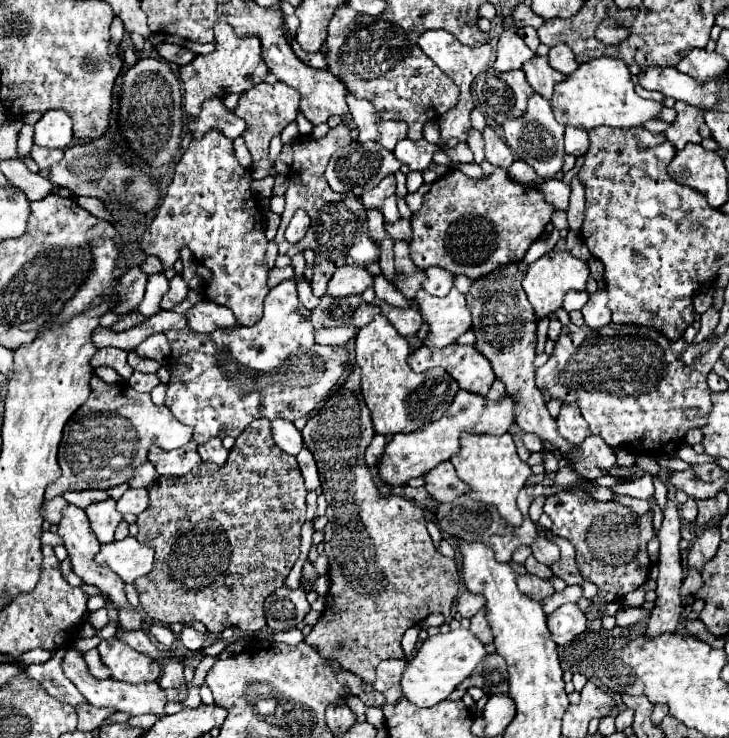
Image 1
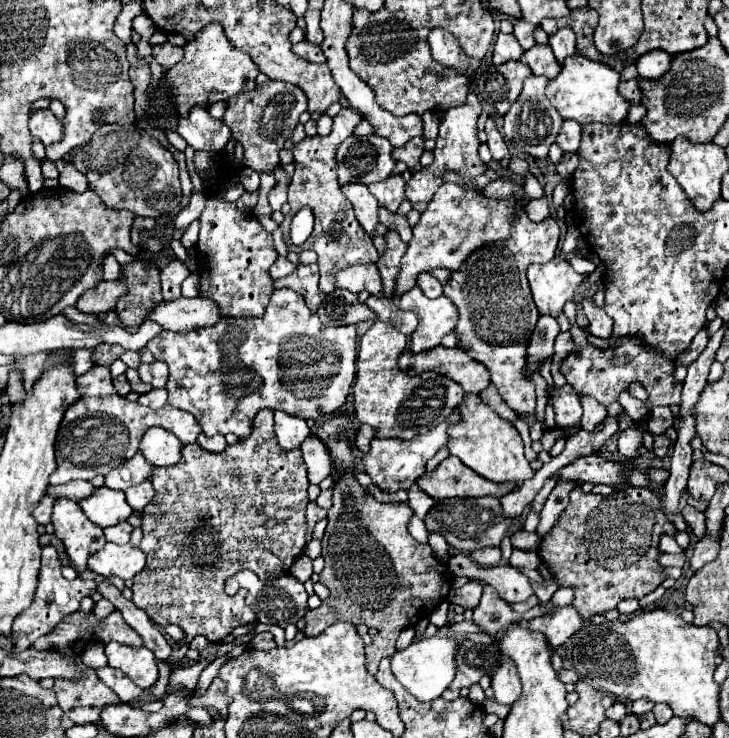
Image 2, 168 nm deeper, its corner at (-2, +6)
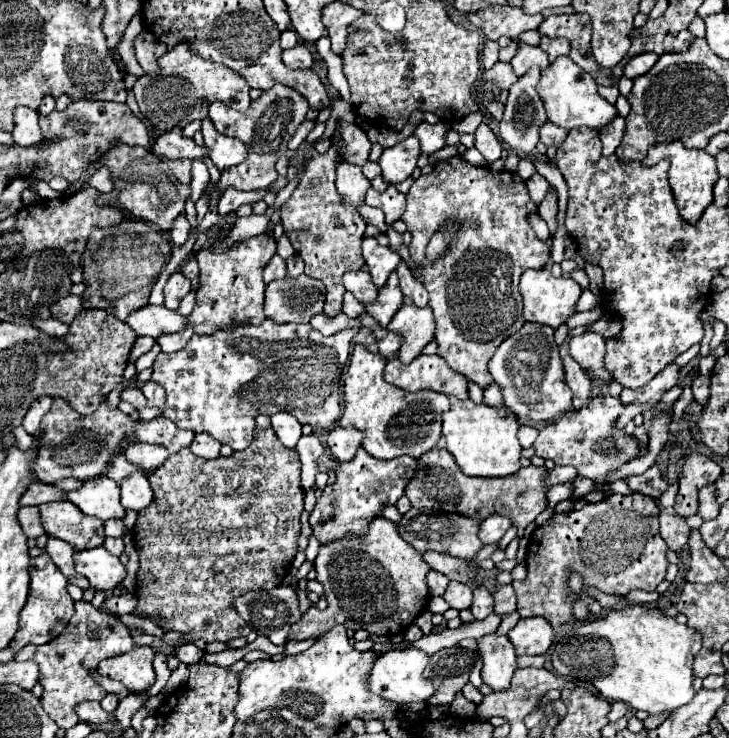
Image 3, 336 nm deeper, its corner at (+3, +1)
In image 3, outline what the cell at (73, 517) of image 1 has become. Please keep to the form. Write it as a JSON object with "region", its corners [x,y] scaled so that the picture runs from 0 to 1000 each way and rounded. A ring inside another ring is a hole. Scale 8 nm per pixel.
{"region":[[[93,678],[58,683],[55,696],[63,724],[93,734],[104,748],[140,740],[143,734],[140,705],[112,696]]]}

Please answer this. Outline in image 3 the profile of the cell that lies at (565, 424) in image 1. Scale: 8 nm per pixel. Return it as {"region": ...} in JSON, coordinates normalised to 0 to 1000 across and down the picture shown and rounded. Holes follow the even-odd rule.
{"region":[[[722,436],[713,450],[683,472],[669,499],[691,534],[694,550],[702,553],[713,569],[760,572],[785,556],[785,531],[774,518],[774,499],[754,442]]]}

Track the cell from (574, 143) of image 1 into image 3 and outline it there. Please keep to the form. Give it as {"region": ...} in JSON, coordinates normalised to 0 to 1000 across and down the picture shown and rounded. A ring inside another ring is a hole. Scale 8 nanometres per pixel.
{"region":[[[749,165],[749,168],[741,173],[741,190],[743,190],[752,201],[754,201],[754,198],[765,201],[765,198],[774,192],[776,184],[779,184],[779,176],[774,176],[774,173],[768,173],[768,171],[757,168],[757,165]]]}

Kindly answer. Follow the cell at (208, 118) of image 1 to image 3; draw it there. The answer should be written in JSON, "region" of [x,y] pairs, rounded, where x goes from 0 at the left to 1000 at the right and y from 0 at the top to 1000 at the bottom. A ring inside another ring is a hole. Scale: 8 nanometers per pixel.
{"region":[[[239,173],[233,179],[225,179],[214,195],[209,198],[211,209],[219,209],[222,214],[280,214],[288,209],[285,198],[269,195],[266,187],[255,187],[250,182],[250,173]]]}

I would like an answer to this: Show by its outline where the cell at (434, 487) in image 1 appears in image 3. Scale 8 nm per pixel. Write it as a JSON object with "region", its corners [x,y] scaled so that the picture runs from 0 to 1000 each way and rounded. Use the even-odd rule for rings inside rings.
{"region":[[[609,607],[587,610],[573,623],[573,640],[557,659],[557,672],[562,675],[568,688],[584,688],[584,691],[606,691],[606,694],[628,694],[639,696],[656,707],[669,702],[672,696],[689,696],[702,705],[702,710],[711,713],[711,726],[716,726],[716,718],[733,707],[733,702],[749,691],[752,675],[749,667],[760,656],[787,653],[790,637],[785,631],[760,631],[760,637],[749,637],[746,631],[724,631],[713,634],[705,645],[691,648],[647,648],[634,642],[634,637],[626,631],[620,615]]]}

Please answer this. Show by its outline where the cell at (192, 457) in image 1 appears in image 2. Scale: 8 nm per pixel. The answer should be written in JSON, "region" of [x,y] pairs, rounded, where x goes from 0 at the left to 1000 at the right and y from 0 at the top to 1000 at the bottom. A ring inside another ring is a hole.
{"region":[[[210,579],[199,584],[191,611],[210,633],[232,633],[243,630],[243,625],[248,622],[248,606],[251,600],[243,592],[237,592],[237,587],[221,579]]]}

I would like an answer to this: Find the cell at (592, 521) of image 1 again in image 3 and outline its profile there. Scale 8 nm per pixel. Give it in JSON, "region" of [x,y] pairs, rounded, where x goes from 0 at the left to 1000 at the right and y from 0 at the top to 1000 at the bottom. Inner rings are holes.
{"region":[[[837,669],[826,680],[804,683],[798,691],[760,696],[730,721],[722,748],[724,780],[722,786],[702,789],[711,808],[711,832],[716,837],[743,835],[757,848],[771,848],[787,840],[787,813],[804,821],[815,818],[818,810],[801,799],[782,799],[779,786],[787,775],[798,778],[801,794],[812,794],[831,805],[859,808],[864,799],[900,799],[914,783],[916,770],[916,740],[903,721],[903,686],[883,669],[881,675],[867,672],[870,678],[861,675],[864,672]]]}

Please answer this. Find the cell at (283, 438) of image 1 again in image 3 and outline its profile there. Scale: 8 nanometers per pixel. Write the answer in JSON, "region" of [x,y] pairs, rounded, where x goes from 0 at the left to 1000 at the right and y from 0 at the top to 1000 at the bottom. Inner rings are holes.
{"region":[[[381,558],[373,564],[373,580],[381,591],[381,596],[392,604],[392,607],[403,607],[409,593],[414,591],[414,577],[412,572],[395,561],[395,558]]]}

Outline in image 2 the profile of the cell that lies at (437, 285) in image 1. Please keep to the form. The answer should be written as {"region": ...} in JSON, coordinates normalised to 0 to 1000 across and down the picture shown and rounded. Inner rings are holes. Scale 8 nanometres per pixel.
{"region":[[[588,370],[572,373],[572,386],[575,386],[575,392],[578,392],[588,405],[597,405],[597,402],[605,402],[605,400],[608,400],[605,383],[602,383],[594,373],[588,373]]]}

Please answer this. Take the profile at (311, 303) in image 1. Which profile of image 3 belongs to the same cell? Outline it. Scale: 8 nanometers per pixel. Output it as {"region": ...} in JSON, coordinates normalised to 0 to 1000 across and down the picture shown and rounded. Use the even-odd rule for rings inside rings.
{"region":[[[420,371],[406,377],[376,379],[365,388],[362,423],[376,436],[425,436],[428,428],[442,425],[447,390],[439,379]]]}

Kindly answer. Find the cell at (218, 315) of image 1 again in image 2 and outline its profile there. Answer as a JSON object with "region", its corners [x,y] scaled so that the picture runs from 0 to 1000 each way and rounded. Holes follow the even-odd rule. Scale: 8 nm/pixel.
{"region":[[[246,402],[240,408],[218,411],[202,427],[202,432],[213,435],[229,449],[259,451],[265,446],[289,443],[300,438],[303,421],[298,419],[298,413],[292,413],[292,408],[281,408],[278,402],[265,402],[265,405]]]}

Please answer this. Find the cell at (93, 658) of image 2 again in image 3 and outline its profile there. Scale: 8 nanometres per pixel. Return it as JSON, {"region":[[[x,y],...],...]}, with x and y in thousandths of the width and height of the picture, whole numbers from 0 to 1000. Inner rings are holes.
{"region":[[[123,908],[123,916],[126,916],[134,927],[140,927],[147,939],[159,940],[163,950],[177,939],[177,935],[166,924],[154,921],[154,919],[143,919],[143,916],[140,916],[140,913],[134,913],[132,908]]]}

